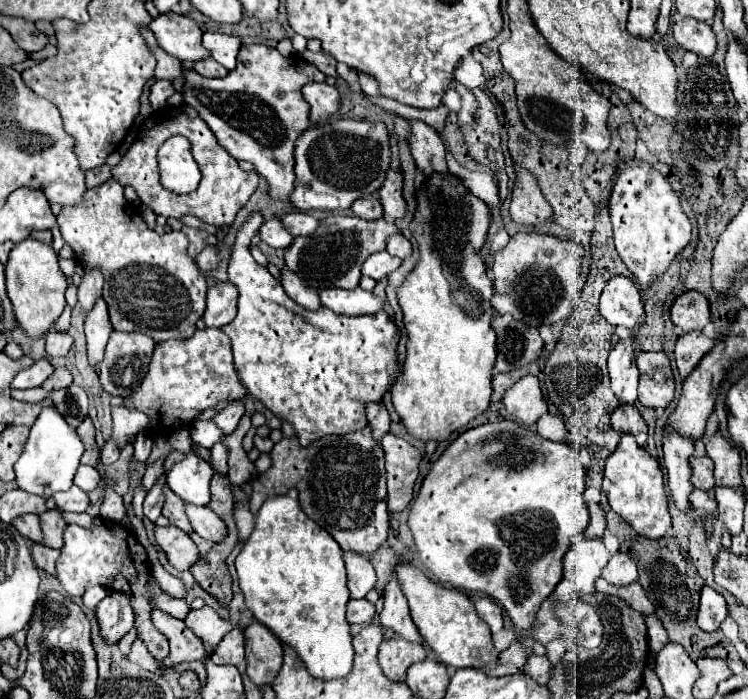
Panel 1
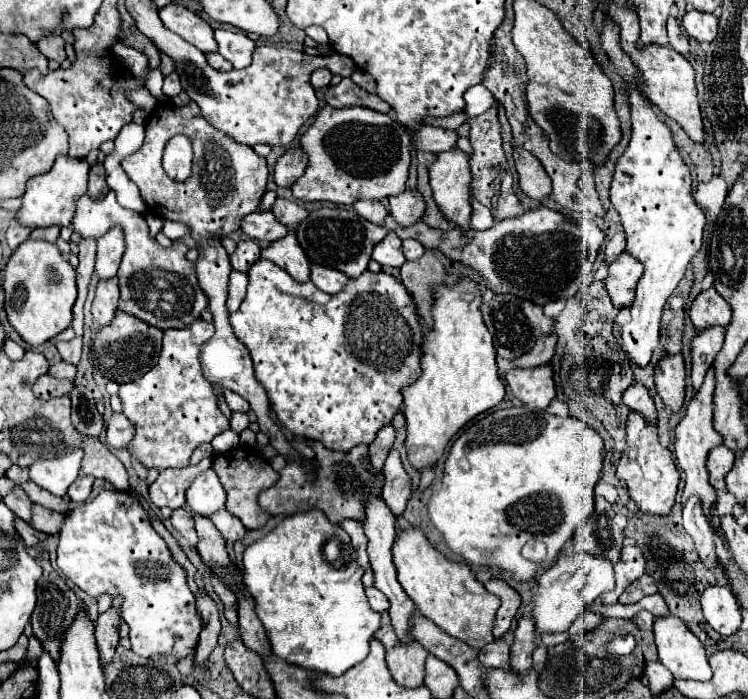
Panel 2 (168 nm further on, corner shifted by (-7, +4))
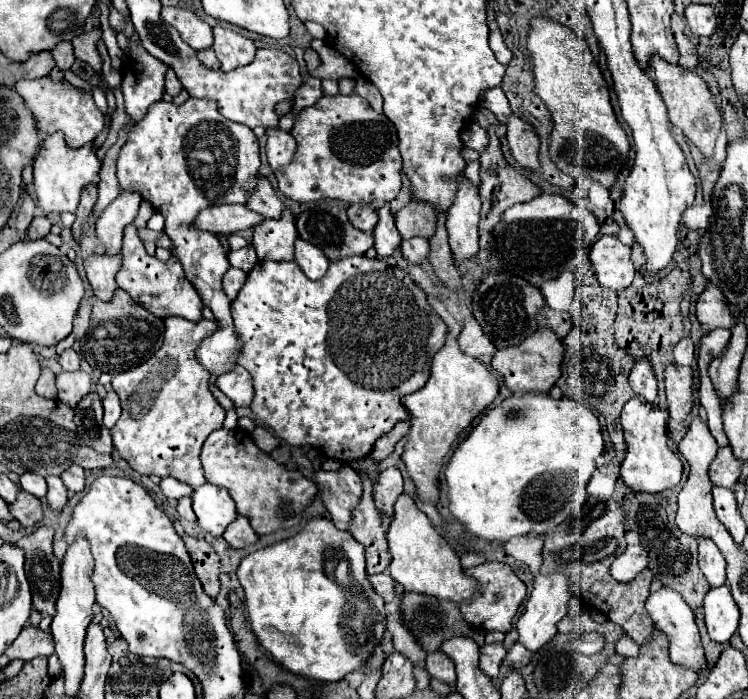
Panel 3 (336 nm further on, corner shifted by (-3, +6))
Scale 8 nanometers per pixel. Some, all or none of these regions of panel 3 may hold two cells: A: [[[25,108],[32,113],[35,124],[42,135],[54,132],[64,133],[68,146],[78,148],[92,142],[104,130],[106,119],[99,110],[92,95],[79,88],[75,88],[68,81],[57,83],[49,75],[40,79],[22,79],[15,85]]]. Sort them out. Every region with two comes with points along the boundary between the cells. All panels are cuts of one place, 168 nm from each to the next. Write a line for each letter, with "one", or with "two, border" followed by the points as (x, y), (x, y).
A: one

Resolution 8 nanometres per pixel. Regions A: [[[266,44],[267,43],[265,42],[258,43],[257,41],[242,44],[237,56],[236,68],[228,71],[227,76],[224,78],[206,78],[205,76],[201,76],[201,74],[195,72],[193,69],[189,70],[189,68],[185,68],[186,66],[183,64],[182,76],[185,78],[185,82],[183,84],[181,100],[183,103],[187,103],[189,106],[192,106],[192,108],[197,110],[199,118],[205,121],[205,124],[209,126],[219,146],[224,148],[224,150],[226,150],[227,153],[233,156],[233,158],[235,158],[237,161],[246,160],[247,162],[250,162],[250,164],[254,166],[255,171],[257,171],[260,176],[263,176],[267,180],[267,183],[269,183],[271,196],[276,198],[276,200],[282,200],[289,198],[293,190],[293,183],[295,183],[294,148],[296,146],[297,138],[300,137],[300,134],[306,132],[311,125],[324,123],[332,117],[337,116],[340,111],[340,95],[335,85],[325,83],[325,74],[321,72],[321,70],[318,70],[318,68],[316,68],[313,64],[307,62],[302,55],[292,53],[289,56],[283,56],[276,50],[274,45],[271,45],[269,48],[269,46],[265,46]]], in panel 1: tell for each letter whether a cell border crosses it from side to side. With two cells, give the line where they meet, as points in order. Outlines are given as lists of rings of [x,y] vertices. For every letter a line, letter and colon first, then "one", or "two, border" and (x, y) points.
A: two, border (324, 82), (309, 82), (301, 89), (302, 95), (309, 105), (309, 119), (312, 124)

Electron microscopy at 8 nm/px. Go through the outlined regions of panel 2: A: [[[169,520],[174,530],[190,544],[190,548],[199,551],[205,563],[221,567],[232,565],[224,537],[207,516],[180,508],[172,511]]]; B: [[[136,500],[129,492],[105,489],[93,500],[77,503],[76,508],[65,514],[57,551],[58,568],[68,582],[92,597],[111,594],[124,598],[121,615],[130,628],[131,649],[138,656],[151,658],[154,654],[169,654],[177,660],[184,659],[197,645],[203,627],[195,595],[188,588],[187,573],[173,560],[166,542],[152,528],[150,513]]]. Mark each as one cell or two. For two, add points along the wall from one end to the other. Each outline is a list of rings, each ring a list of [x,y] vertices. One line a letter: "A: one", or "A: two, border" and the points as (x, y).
A: two, border (191, 511), (192, 527), (198, 538), (197, 549)
B: one

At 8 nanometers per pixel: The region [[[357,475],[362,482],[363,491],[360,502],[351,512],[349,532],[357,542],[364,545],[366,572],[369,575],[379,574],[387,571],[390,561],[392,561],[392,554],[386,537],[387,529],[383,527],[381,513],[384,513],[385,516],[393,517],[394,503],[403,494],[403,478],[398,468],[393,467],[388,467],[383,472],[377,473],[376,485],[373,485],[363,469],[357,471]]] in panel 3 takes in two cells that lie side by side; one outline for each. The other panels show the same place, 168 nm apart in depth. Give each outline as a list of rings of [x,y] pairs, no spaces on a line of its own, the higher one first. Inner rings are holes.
[[[388,467],[377,473],[376,485],[373,485],[373,500],[380,513],[393,517],[394,503],[403,494],[403,478],[398,468]]]
[[[357,471],[362,482],[362,497],[353,508],[349,525],[349,532],[353,538],[364,545],[366,572],[369,575],[387,571],[392,561],[392,554],[388,547],[380,511],[373,500],[373,483],[366,471]]]

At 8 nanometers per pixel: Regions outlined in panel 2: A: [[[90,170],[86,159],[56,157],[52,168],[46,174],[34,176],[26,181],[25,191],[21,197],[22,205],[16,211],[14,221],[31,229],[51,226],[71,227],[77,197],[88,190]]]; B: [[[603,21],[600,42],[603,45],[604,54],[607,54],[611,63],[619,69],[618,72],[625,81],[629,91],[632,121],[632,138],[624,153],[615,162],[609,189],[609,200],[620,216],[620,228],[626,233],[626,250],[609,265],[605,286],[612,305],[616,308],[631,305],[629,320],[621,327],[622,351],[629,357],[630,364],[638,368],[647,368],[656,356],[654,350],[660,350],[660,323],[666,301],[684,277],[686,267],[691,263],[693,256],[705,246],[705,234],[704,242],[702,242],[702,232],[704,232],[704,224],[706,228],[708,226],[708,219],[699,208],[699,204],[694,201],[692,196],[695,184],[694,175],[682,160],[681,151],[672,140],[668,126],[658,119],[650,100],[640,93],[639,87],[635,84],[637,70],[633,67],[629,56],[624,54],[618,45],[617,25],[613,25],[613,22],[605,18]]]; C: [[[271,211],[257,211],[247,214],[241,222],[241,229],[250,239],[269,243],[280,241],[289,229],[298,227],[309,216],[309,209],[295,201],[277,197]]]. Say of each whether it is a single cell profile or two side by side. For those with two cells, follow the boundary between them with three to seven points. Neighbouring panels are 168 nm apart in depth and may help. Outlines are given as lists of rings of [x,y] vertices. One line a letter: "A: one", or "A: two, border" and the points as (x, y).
A: one
B: two, border (625, 252), (629, 253), (643, 266), (643, 273), (635, 286), (634, 299), (629, 304)
C: two, border (271, 210), (271, 213), (288, 229)

